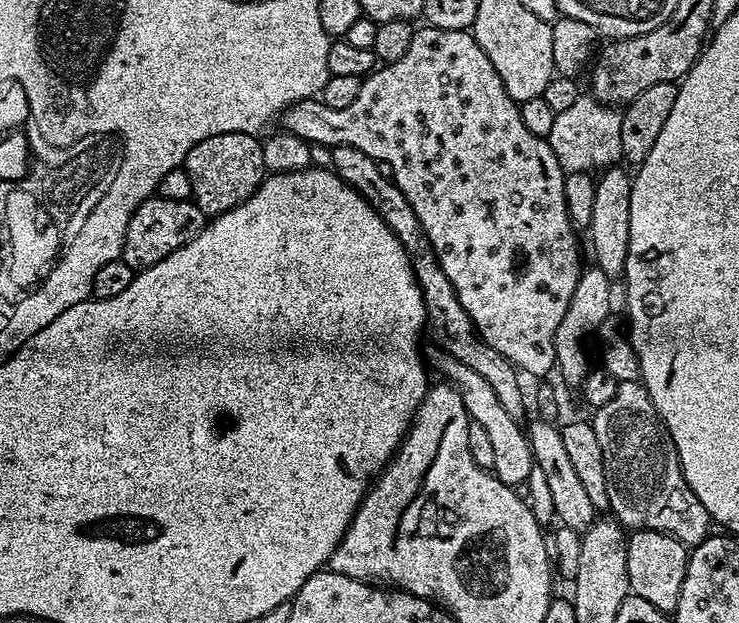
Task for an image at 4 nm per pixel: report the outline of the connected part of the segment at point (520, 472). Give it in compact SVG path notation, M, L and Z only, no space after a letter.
M429 343L423 349L422 355L424 363L429 369L440 368L441 374L444 375L441 377L458 390L458 394L462 398L462 406L466 406L468 411L469 421L481 425L487 431L487 436L490 438L494 450L494 464L491 468L494 475L503 484L523 485L528 479L530 470L534 467L534 461L532 459L532 447L521 423L514 418L510 418L510 414L506 414L502 402L498 402L498 396L494 394L494 390L486 382L486 378L482 378L482 374L470 370L470 366L458 362L458 358L446 354L434 343Z

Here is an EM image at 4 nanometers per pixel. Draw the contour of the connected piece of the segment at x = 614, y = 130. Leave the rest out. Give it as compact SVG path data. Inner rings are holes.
M582 94L569 107L556 113L553 128L547 136L554 158L564 167L565 173L595 173L619 165L622 160L622 130L620 112L611 105L601 103L590 94Z

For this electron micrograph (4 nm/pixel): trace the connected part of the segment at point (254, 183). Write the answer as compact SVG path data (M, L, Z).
M250 132L214 134L210 138L202 138L202 142L186 154L182 167L190 178L191 201L198 206L198 210L202 210L205 218L221 216L226 214L226 210L246 202L246 198L250 198L264 181L265 145L256 140L259 139Z

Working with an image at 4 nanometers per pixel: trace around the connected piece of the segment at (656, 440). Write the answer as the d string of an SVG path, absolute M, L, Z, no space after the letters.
M640 380L619 382L616 393L606 406L595 409L590 423L598 442L602 446L602 462L606 470L606 503L612 507L611 515L619 520L628 530L649 528L662 534L670 534L678 542L686 546L695 546L708 539L710 535L710 517L706 506L698 502L694 490L686 482L682 474L682 466L678 458L678 450L662 422L662 418L654 410L650 394Z

